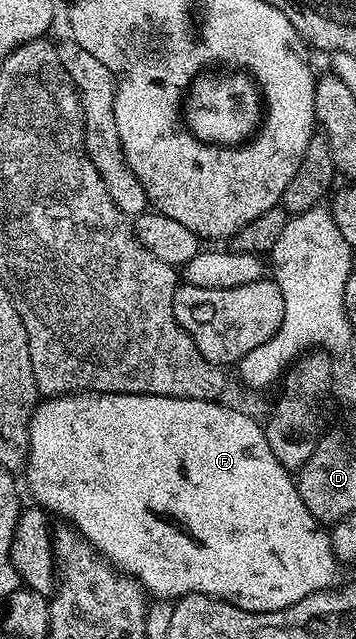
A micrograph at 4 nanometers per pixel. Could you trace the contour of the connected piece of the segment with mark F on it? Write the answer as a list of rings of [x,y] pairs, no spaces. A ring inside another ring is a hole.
[[[73,392],[66,396],[48,396],[35,405],[29,426],[29,454],[27,455],[27,488],[38,507],[48,513],[64,516],[66,523],[80,532],[96,550],[119,571],[132,576],[155,598],[178,598],[190,592],[215,596],[241,610],[276,612],[301,602],[309,594],[322,592],[334,585],[337,561],[331,549],[328,529],[305,510],[299,485],[269,450],[263,424],[247,412],[226,408],[223,402],[190,400],[157,394],[129,394],[128,392]]]

